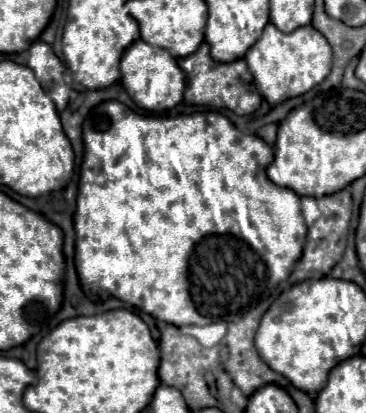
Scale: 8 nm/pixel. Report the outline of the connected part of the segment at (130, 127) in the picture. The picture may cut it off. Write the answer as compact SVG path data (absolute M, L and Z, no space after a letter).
M118 101L94 107L82 131L84 163L74 213L74 263L80 285L92 301L98 303L98 291L104 291L176 327L208 325L238 319L288 279L302 255L308 227L300 213L300 197L276 187L264 175L274 159L264 139L244 135L218 111L156 117L138 115Z

